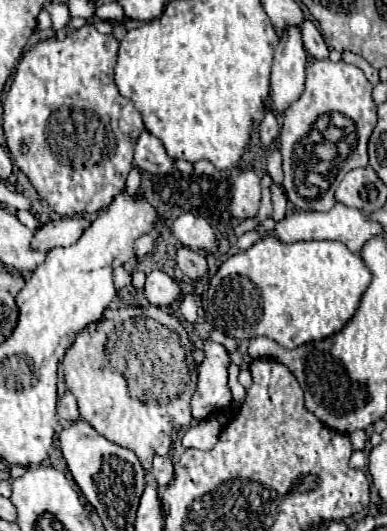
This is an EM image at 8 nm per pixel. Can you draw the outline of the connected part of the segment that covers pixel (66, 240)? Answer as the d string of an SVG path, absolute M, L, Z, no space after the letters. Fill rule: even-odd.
M85 216L61 218L39 228L33 236L33 242L35 246L39 246L39 250L51 250L55 246L73 246L89 226L91 220Z

